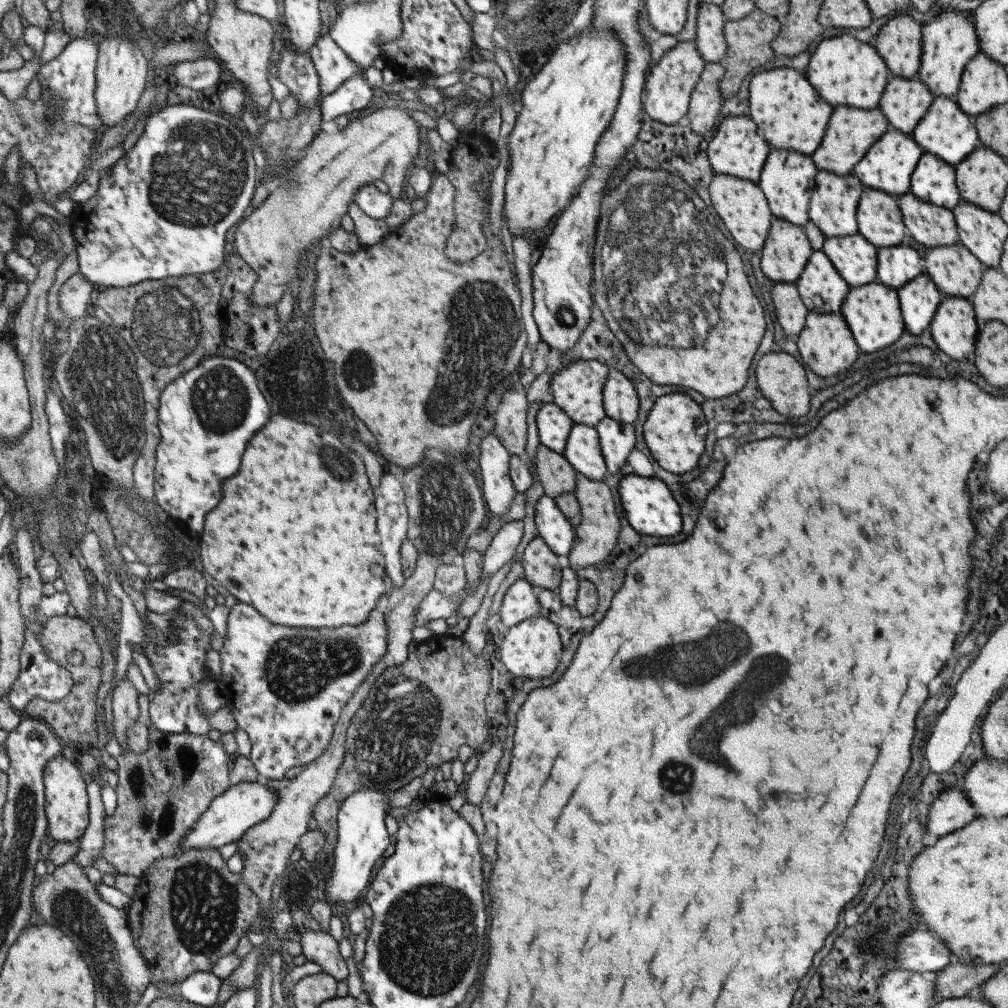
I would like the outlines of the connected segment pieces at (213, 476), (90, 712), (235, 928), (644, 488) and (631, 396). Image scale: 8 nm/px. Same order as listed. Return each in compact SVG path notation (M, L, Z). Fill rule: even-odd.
M212 356L164 387L160 394L157 426L161 442L156 454L155 498L158 504L190 535L202 534L204 518L222 500L222 480L234 476L250 438L266 426L272 412L258 387L254 372L232 358Z
M68 615L52 617L45 620L40 639L46 655L70 671L74 686L71 694L59 702L35 697L24 711L48 724L62 743L87 742L94 747L98 740L95 700L102 680L102 650L94 637L92 626L84 621L84 618L72 618Z
M216 848L192 849L184 854L152 862L142 876L141 883L135 888L132 898L130 909L125 911L132 939L150 968L152 983L182 982L195 972L210 973L220 958L235 950L240 938L259 919L257 897L244 884L242 872L231 872Z
M626 475L620 482L619 491L625 517L634 530L650 536L676 536L682 532L680 504L674 500L672 492L662 480Z
M610 368L602 395L604 395L604 410L609 418L621 424L634 423L638 418L638 391L624 373Z

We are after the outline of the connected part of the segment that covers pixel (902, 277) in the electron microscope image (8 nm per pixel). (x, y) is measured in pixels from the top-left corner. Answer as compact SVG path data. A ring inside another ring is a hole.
M898 245L877 248L877 282L899 289L924 272L920 254L912 247Z

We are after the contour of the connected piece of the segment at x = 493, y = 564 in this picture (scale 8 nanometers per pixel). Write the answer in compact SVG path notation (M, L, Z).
M522 519L510 520L502 525L483 552L482 576L480 576L479 582L485 576L491 578L499 568L502 568L512 559L522 536L524 536L524 521Z

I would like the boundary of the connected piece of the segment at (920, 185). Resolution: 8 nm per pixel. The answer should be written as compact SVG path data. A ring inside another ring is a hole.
M923 153L918 161L909 192L924 202L951 211L962 200L956 184L955 167L930 153Z

